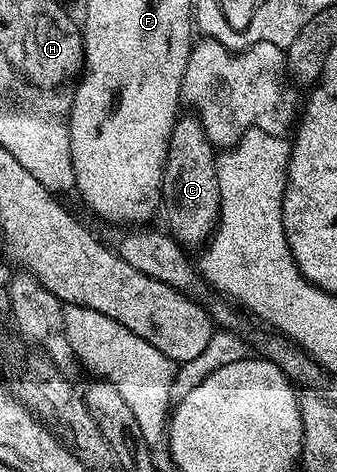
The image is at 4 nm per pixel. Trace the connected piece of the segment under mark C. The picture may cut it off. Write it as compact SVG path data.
M195 115L178 116L177 122L169 136L167 147L167 159L163 167L163 179L161 180L160 204L165 205L165 217L169 220L168 232L174 241L182 247L188 245L204 246L209 238L217 230L217 220L221 218L221 196L219 195L219 179L217 178L218 154L215 147L210 144L207 135L203 131L201 121Z

